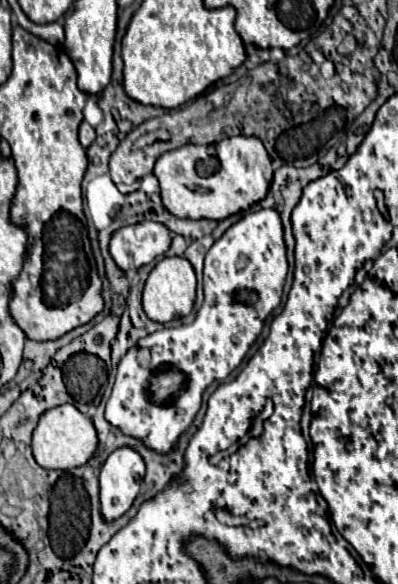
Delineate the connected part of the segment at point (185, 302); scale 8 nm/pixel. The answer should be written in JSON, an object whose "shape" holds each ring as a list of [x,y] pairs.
{"shape":[[[163,257],[149,273],[143,287],[143,311],[151,321],[169,323],[191,313],[195,303],[195,271],[185,257]]]}

